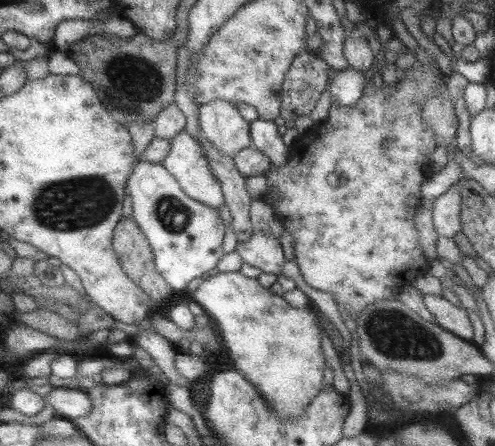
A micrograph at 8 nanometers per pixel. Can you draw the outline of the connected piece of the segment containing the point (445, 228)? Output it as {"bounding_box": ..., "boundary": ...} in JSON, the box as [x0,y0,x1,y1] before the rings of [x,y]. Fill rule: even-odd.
{"bounding_box":[432,175,470,239],"boundary":[[[462,175],[456,183],[450,185],[442,195],[438,195],[432,204],[432,224],[435,233],[438,236],[453,239],[453,237],[461,232],[461,222],[459,214],[461,213],[460,191],[458,184],[462,180],[470,180],[470,177]]]}

